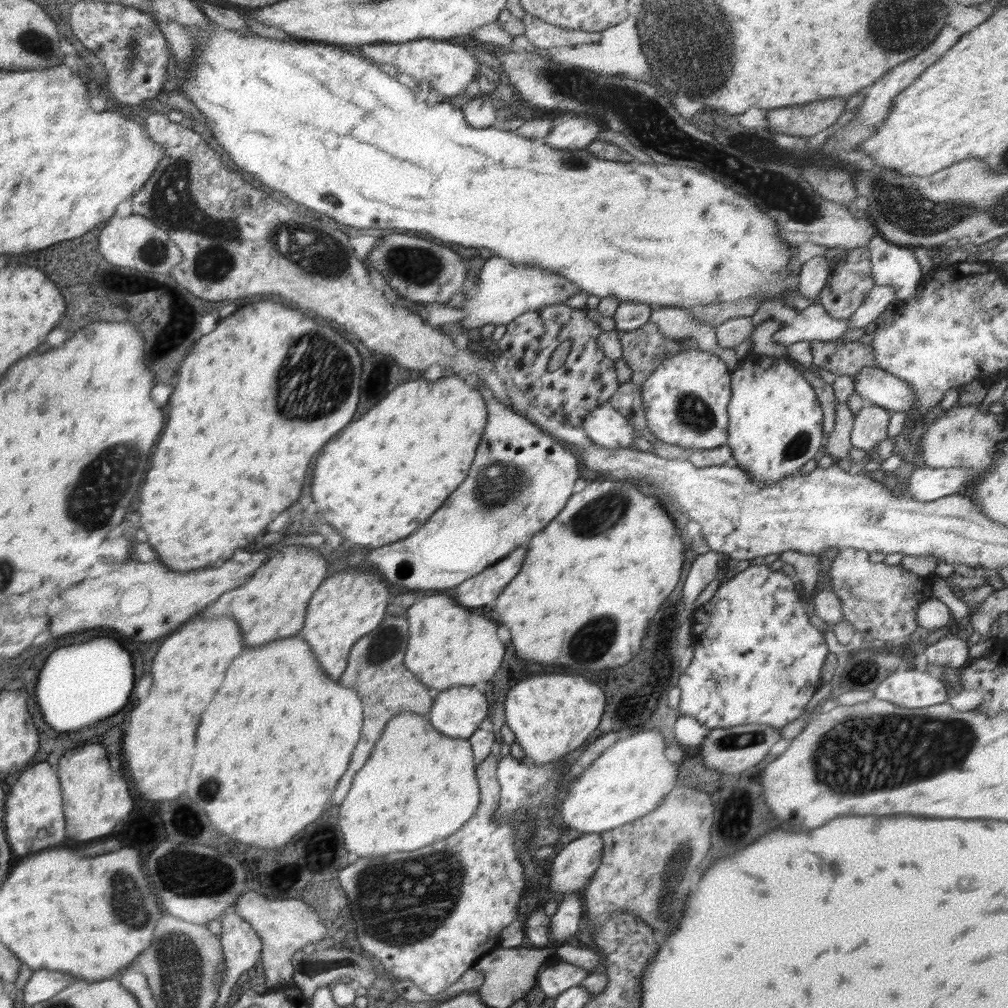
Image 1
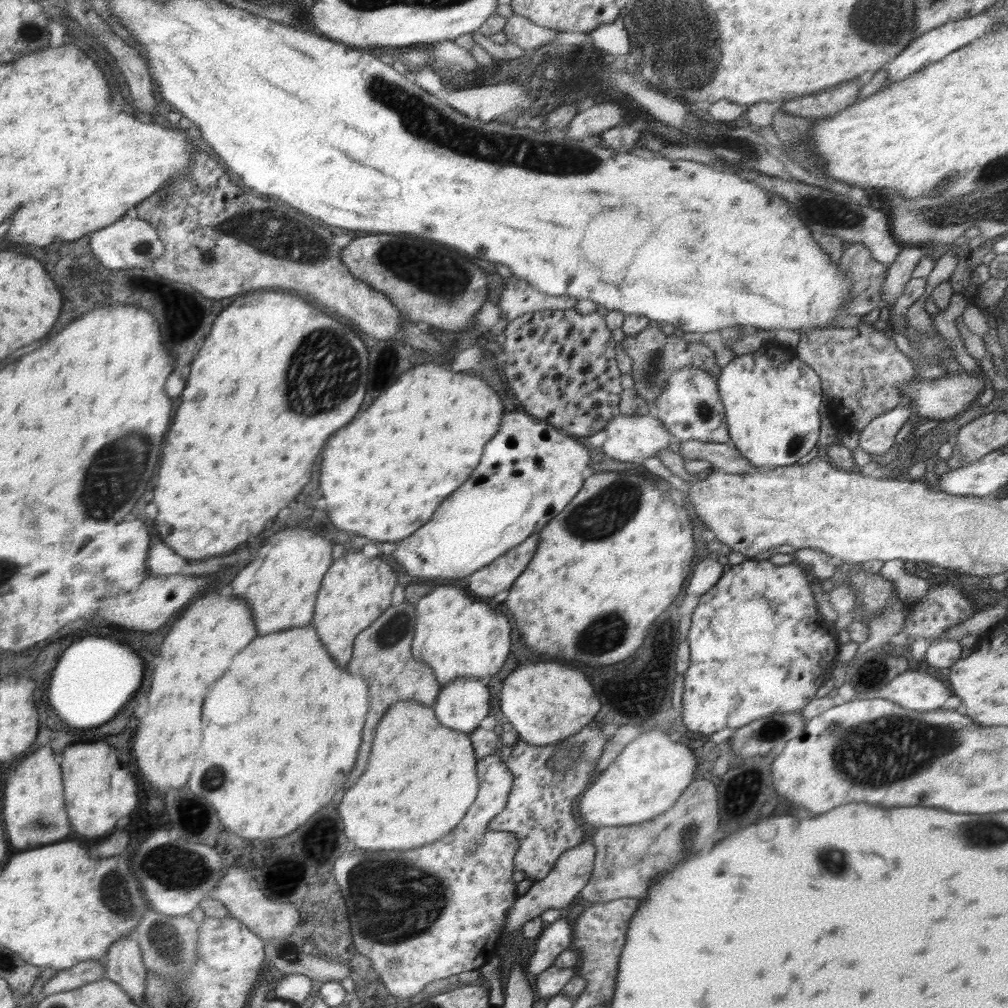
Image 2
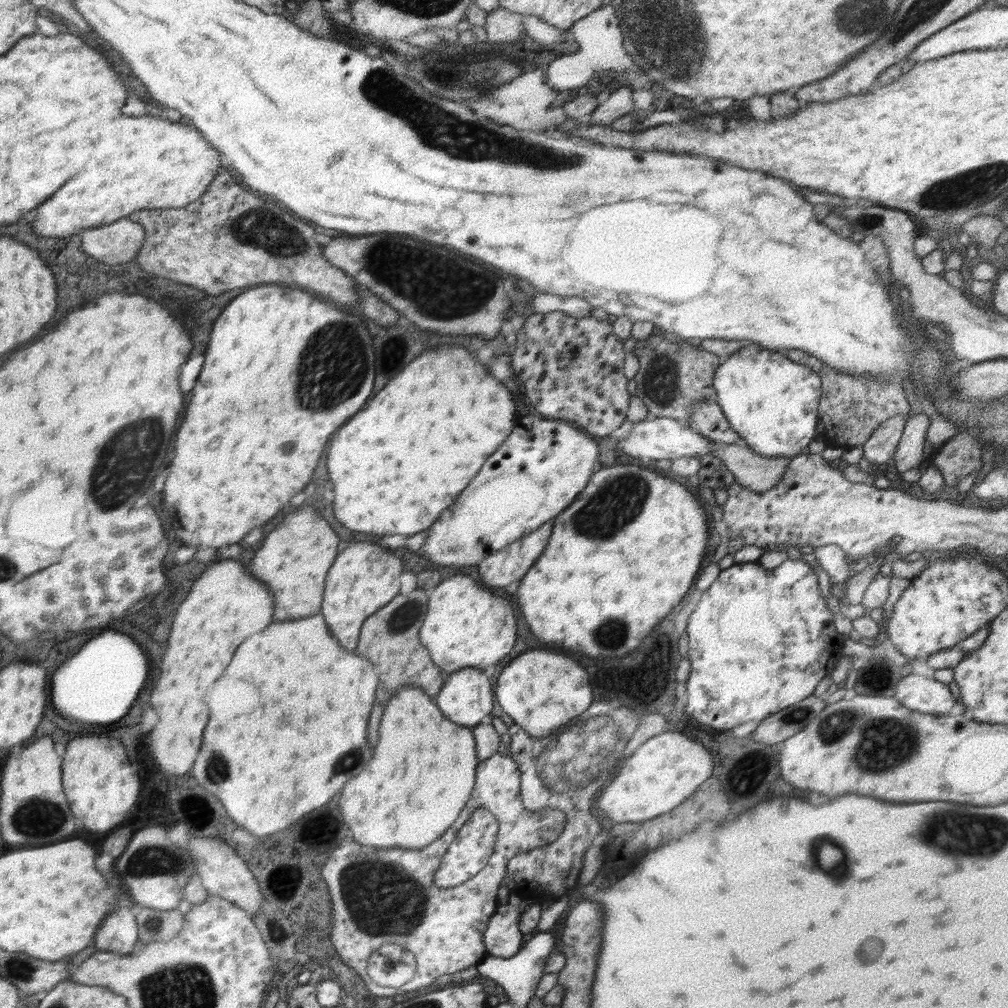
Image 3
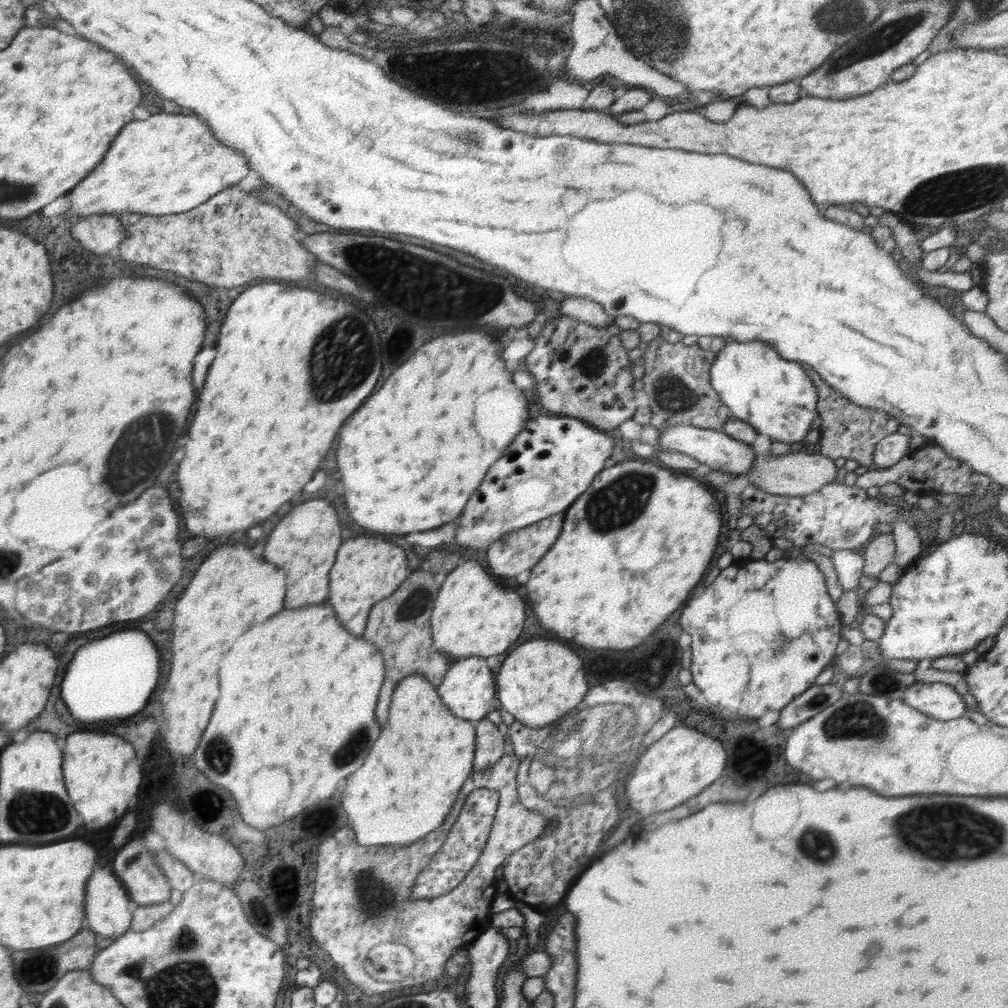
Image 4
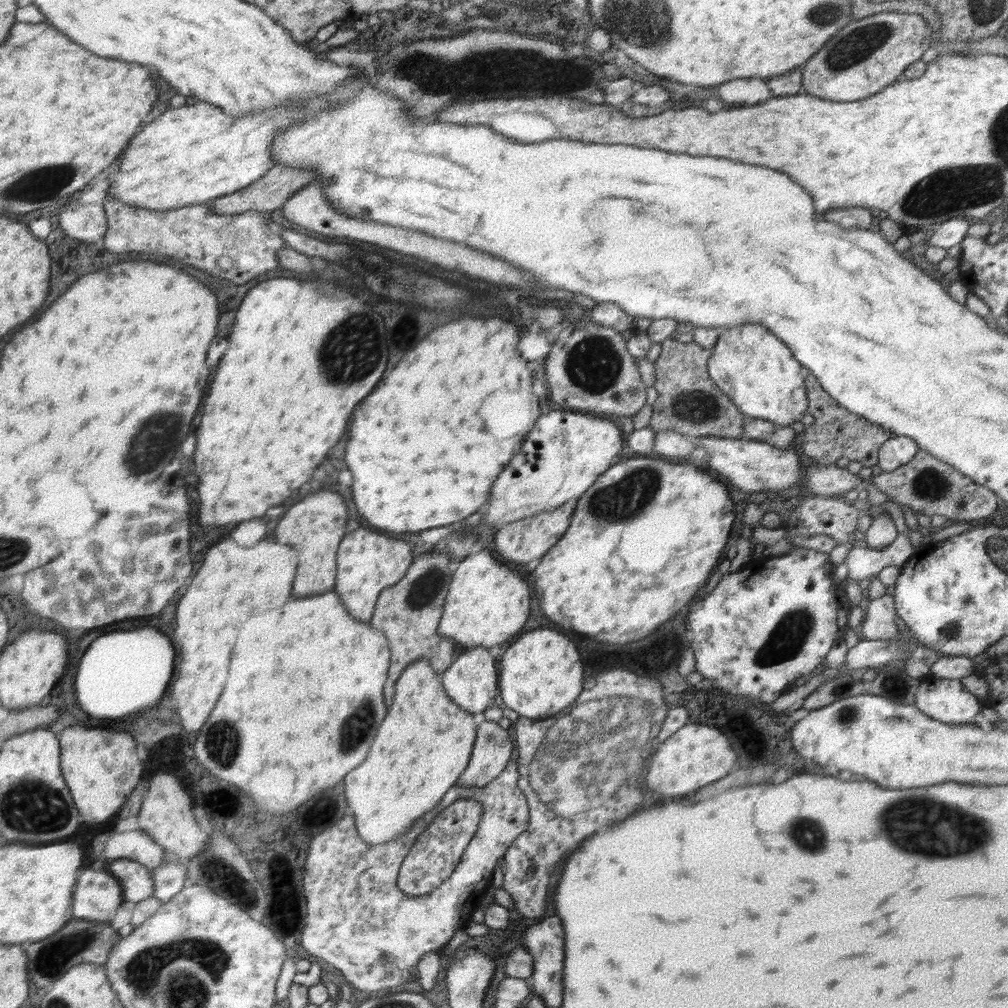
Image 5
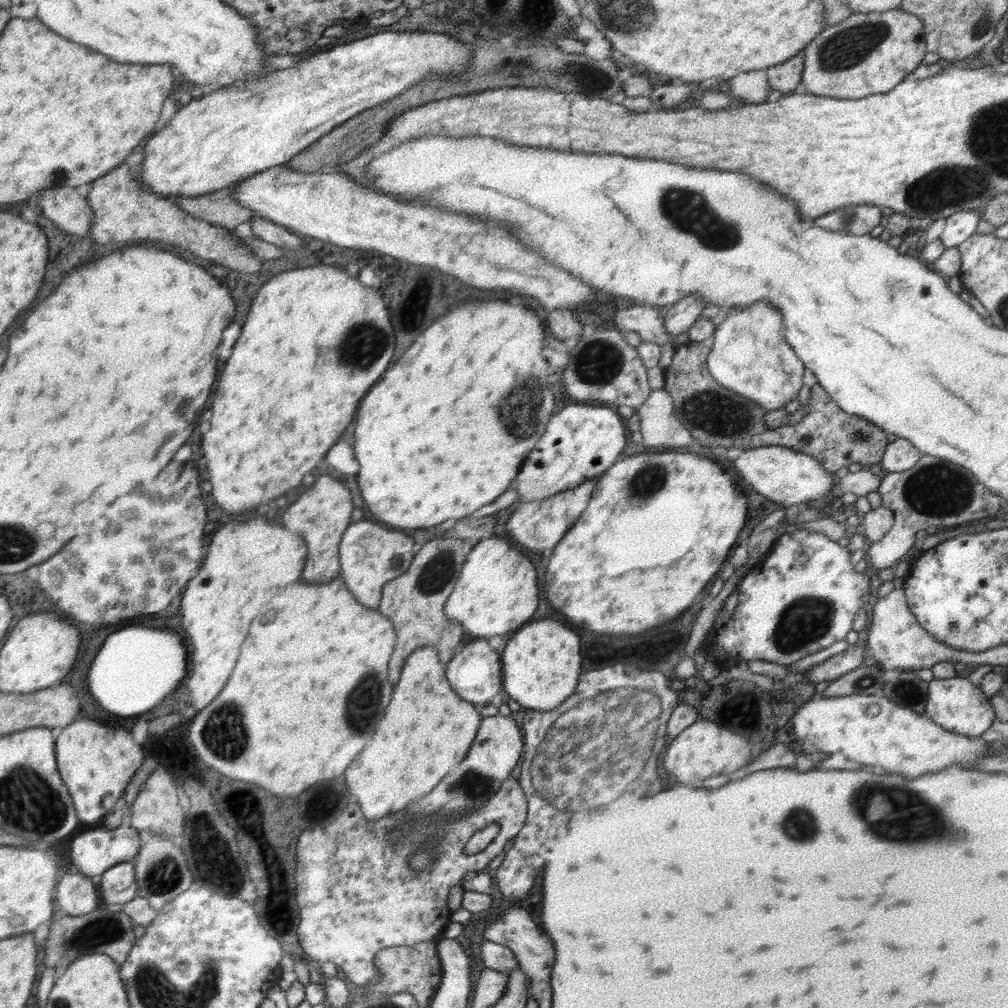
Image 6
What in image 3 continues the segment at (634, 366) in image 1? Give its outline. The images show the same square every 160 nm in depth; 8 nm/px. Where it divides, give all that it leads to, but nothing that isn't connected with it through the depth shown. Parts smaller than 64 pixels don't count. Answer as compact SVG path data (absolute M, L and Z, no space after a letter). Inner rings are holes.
M650 335L638 340L632 354L638 356L639 362L639 371L633 376L637 384L635 395L647 406L651 418L666 417L685 422L697 402L717 402L713 378L722 363L716 354L689 345L687 340L675 343L669 335Z

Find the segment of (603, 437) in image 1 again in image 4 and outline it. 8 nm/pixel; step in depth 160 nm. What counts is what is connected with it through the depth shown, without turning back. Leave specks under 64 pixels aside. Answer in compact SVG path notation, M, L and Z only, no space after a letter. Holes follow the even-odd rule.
M678 425L660 431L658 446L660 446L660 449L678 451L693 456L702 465L730 474L747 474L755 461L755 454L749 443L726 436L720 430L700 429L691 425Z

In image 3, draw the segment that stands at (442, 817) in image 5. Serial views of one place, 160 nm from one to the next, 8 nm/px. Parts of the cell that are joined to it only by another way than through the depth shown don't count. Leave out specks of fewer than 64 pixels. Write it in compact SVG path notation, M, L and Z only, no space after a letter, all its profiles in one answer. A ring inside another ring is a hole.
M478 808L474 814L459 828L457 836L450 844L446 854L440 861L440 866L435 870L434 886L438 888L452 888L466 882L475 874L478 874L487 865L489 856L498 836L499 824L496 817L487 808Z

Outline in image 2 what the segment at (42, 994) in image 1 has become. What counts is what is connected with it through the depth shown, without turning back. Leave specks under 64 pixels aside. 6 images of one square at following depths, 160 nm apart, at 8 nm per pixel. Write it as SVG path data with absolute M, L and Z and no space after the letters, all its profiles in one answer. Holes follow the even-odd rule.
M87 960L79 962L78 965L59 970L46 985L44 985L44 996L50 996L67 990L79 989L81 986L96 982L105 976L106 962L103 960Z

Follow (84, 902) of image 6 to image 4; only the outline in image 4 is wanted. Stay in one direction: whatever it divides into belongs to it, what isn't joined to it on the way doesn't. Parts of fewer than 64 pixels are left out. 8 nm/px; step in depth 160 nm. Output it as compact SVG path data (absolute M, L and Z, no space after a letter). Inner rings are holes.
M97 869L91 874L87 882L86 913L87 920L84 921L84 929L95 932L100 939L116 938L130 931L132 926L133 911L136 905L131 900L122 882L108 870Z

